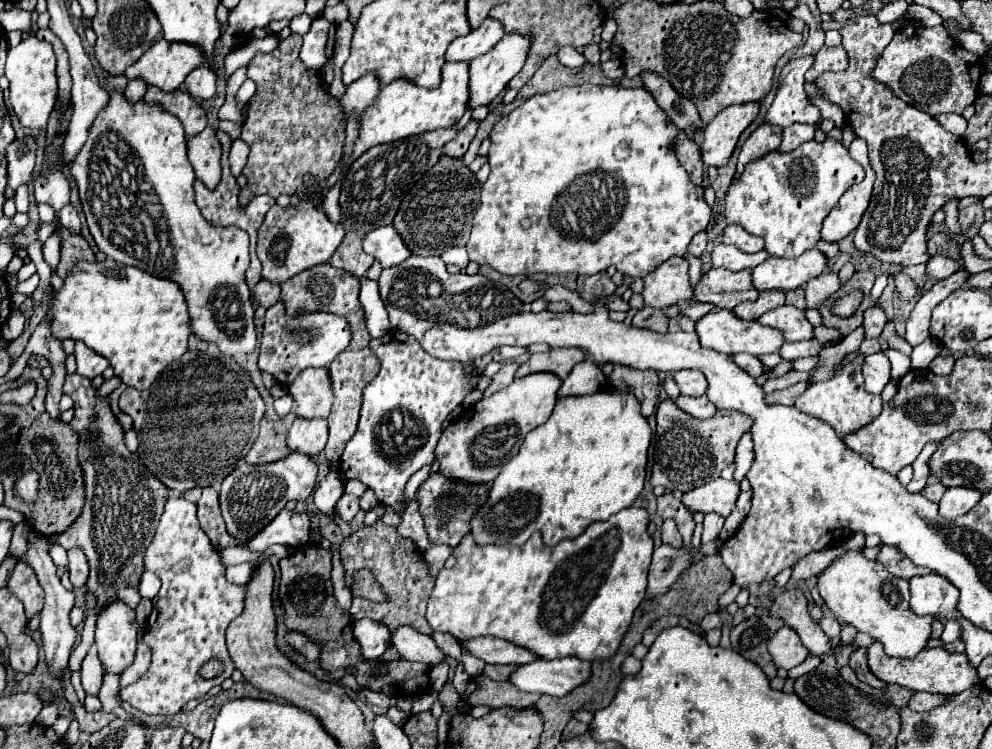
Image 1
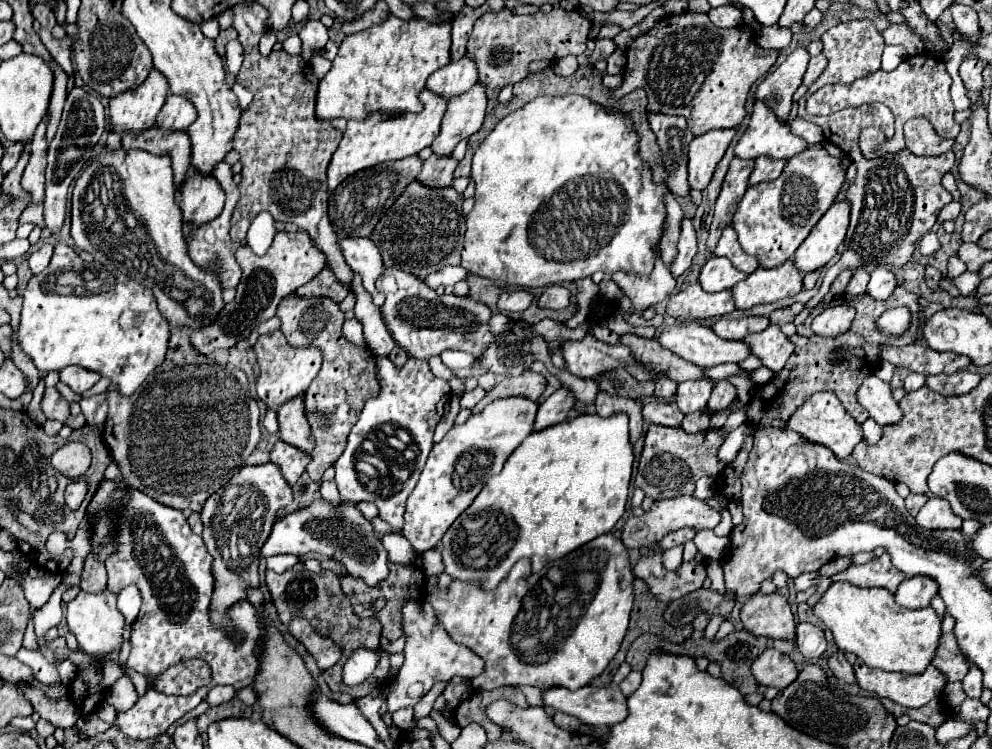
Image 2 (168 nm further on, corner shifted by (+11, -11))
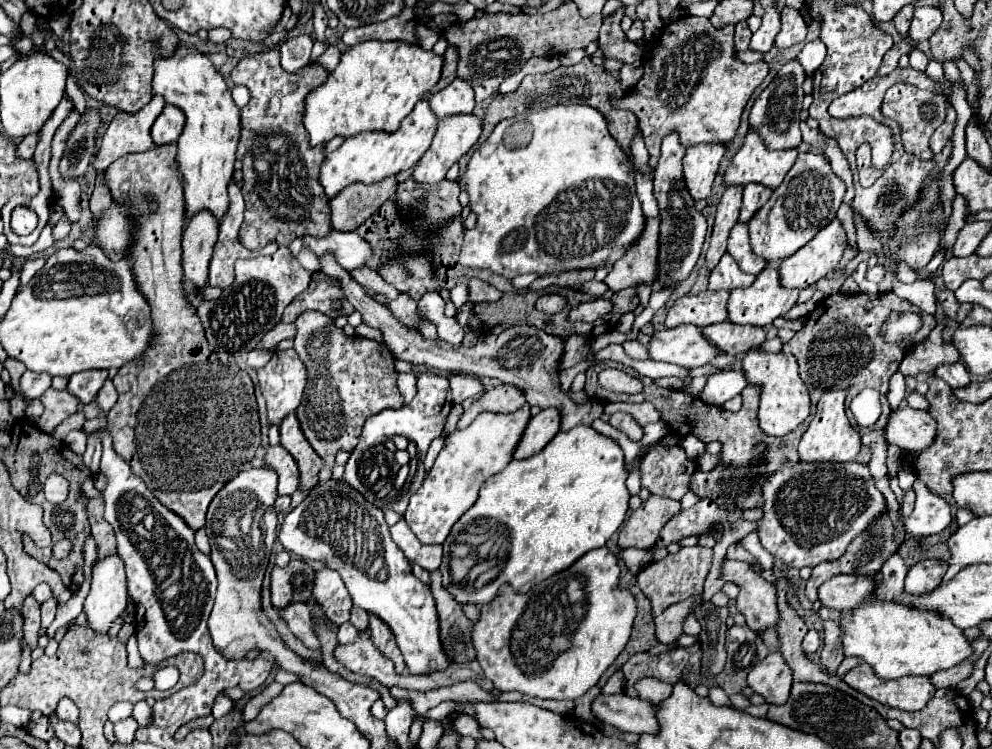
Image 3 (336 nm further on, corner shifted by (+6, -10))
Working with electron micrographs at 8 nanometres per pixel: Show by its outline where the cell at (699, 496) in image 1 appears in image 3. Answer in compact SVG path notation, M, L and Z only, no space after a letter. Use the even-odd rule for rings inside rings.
M649 496L619 530L619 548L651 548L661 528L681 510L679 502L661 496Z

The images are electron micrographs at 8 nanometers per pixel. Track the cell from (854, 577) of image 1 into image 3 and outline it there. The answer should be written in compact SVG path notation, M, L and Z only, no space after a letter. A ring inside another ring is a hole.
M889 600L863 602L853 612L843 616L841 624L845 630L845 654L857 656L867 662L881 680L895 680L901 676L933 676L939 670L947 670L961 664L973 654L973 648L965 634L953 622L949 622L949 618L941 618L923 610L913 610Z

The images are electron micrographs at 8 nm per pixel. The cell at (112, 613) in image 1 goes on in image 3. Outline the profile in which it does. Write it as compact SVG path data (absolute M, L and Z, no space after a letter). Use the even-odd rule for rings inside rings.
M117 554L99 558L93 566L91 592L85 600L87 624L97 632L107 634L111 624L125 610L125 604L127 604L127 582L123 560Z

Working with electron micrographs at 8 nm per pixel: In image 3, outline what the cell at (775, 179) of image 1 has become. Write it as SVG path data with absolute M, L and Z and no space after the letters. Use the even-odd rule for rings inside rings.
M813 152L799 154L781 186L771 194L771 200L759 210L757 218L749 222L753 252L769 262L789 258L835 218L843 194L845 184L833 174L827 158Z

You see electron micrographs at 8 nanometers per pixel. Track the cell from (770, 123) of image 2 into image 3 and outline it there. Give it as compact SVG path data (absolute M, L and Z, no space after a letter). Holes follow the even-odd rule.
M749 132L743 148L733 156L723 174L723 186L747 186L751 182L775 190L797 158L797 150L765 150L757 132Z

